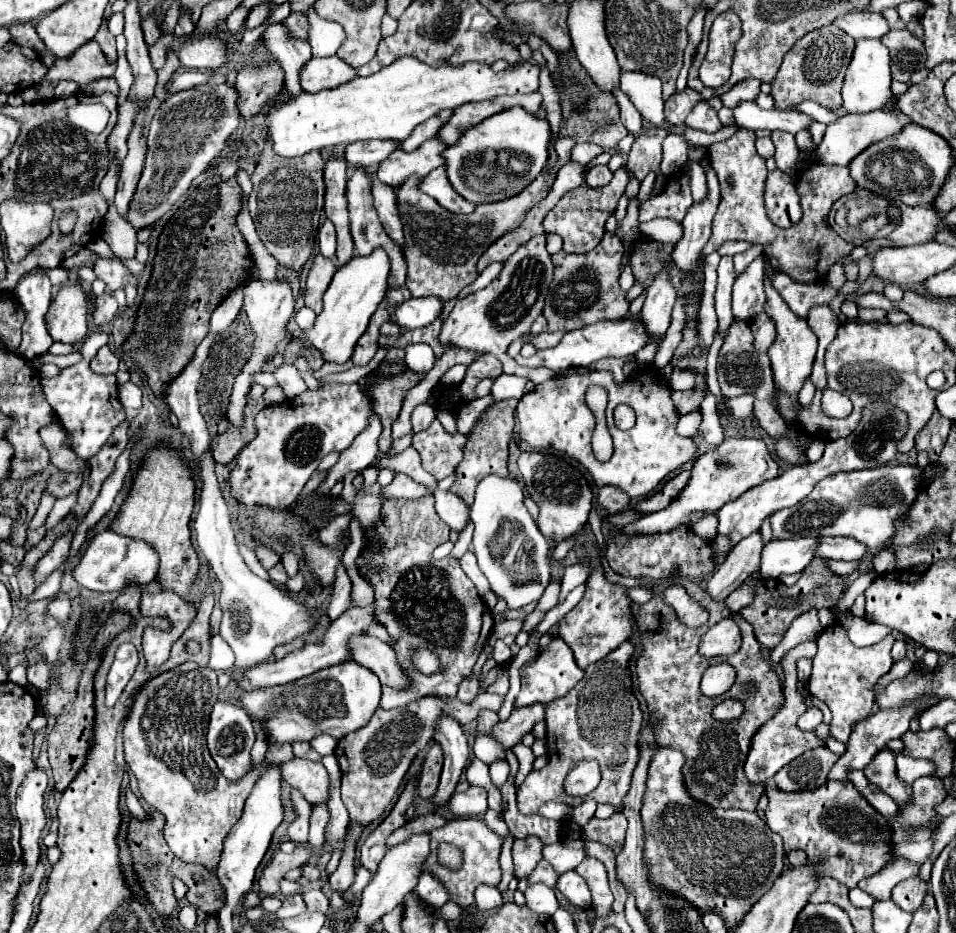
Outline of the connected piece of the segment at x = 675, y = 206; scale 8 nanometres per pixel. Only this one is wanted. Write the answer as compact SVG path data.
M682 172L678 176L672 176L664 190L658 196L652 196L648 202L640 206L640 222L648 222L652 218L672 218L682 220L686 216L686 210L692 206L692 194L688 186L688 174Z

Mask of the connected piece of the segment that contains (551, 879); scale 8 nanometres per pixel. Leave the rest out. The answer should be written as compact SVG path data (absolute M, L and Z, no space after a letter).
M540 860L536 864L536 870L530 874L530 884L536 884L536 882L544 882L546 886L554 886L558 876L556 876L556 870L546 862L546 860Z

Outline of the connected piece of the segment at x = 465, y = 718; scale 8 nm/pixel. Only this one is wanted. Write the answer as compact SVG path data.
M482 692L472 704L464 704L458 698L424 696L402 708L378 708L366 726L346 734L336 744L336 756L342 768L341 799L348 810L350 821L366 828L384 814L384 810L396 796L410 764L414 762L418 752L432 740L436 722L442 714L454 718L460 724L470 724L484 708L498 712L502 702L504 698Z

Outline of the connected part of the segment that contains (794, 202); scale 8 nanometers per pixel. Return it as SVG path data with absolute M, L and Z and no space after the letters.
M778 168L766 176L764 206L769 219L781 228L789 228L802 218L800 198L792 186L792 178Z

